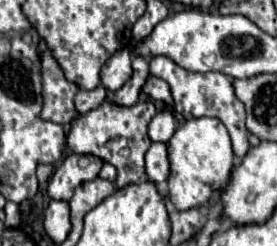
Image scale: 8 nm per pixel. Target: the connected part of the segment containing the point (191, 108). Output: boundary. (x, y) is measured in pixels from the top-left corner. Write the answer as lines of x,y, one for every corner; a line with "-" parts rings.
154,56
150,60
150,74
156,78
162,78
170,84
172,88
172,96
174,96
174,108
186,118
198,118
198,116
214,116
218,120
224,122
224,126
228,128
228,134
232,138
232,148
234,154
238,158
242,158
250,144
248,144
248,130
244,126
244,104
236,98
234,86
232,86
232,78
220,72
206,72
206,74
198,74
198,72
188,72
184,68
180,68
174,60
170,60
168,56

